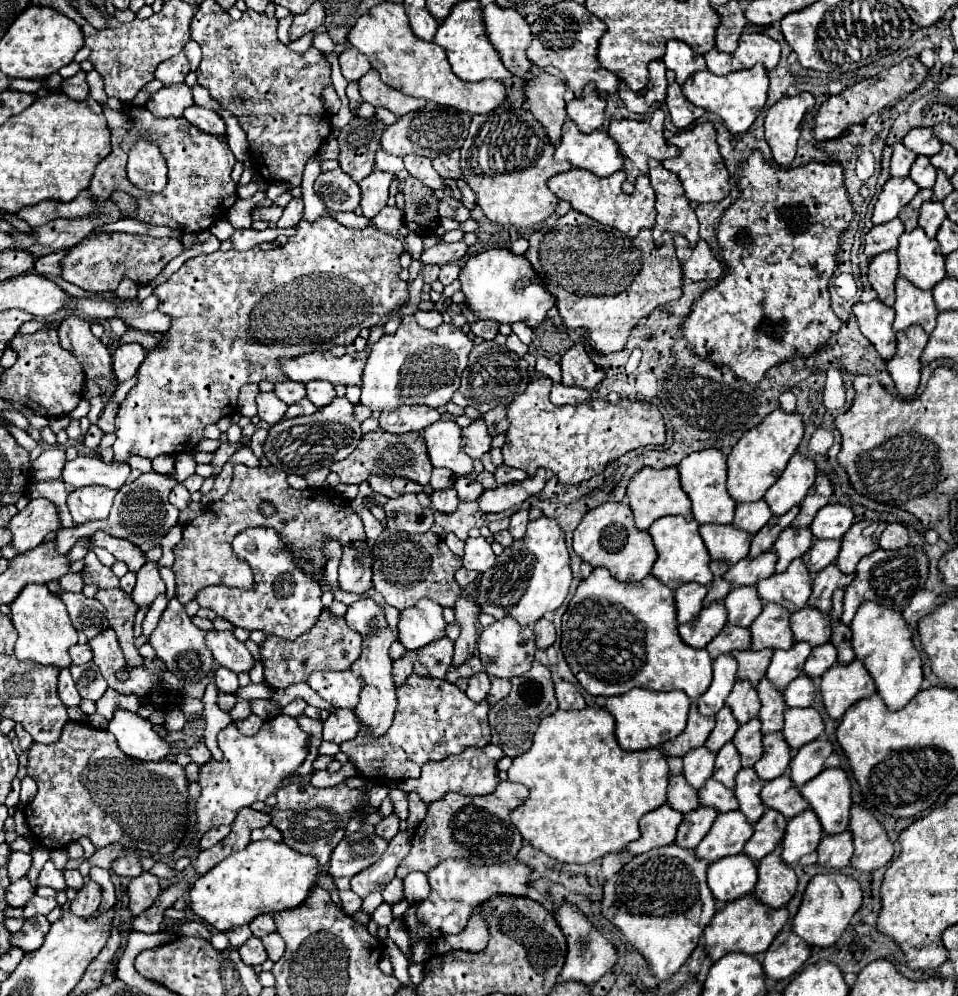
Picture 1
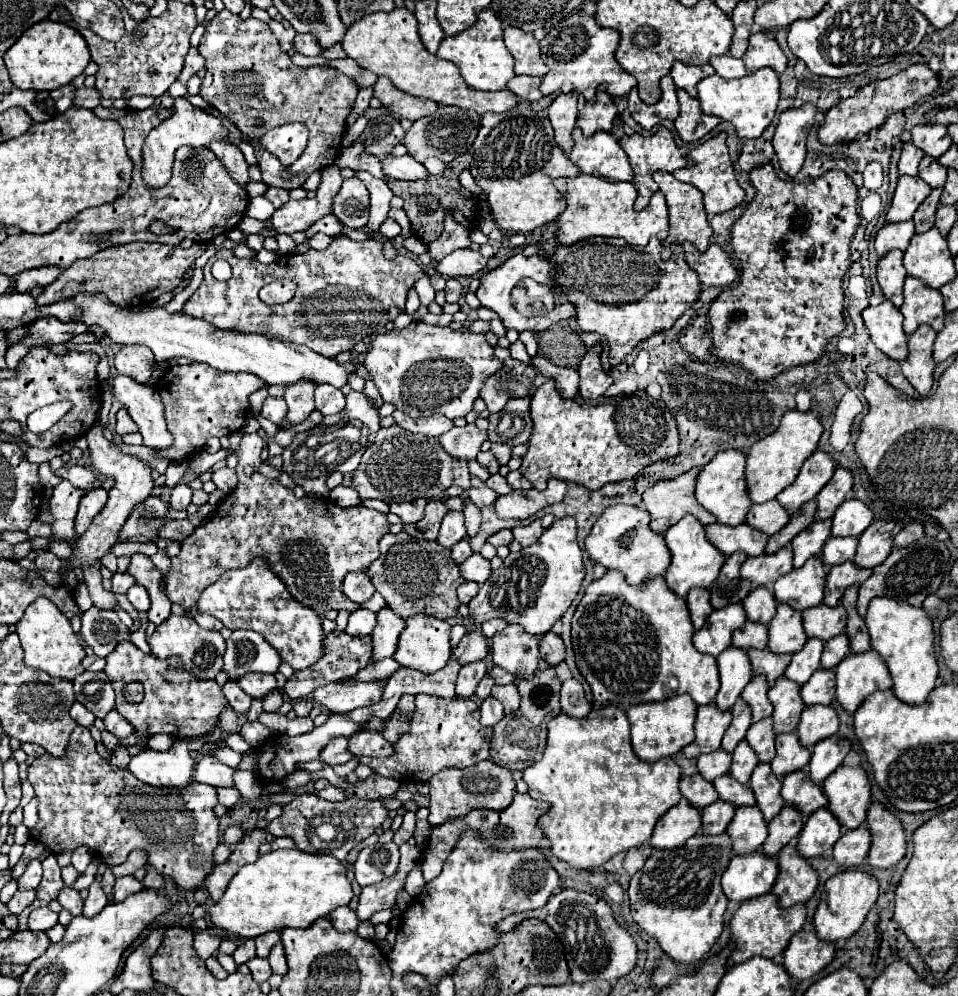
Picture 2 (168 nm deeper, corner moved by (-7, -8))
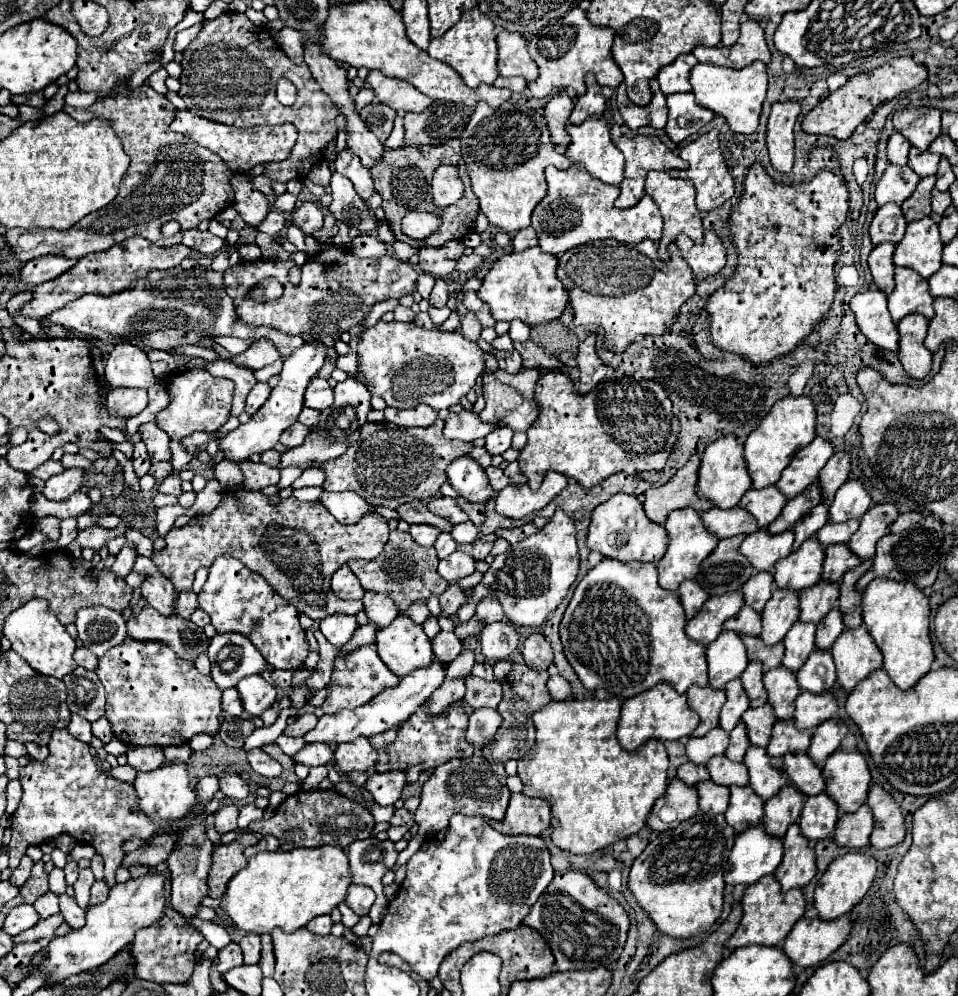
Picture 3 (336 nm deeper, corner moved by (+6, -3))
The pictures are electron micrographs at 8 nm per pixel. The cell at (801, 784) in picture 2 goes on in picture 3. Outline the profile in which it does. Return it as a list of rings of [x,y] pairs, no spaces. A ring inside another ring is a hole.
[[[788,753],[782,757],[784,773],[792,787],[796,787],[802,795],[820,795],[824,791],[824,777],[820,767],[816,767],[806,753]]]

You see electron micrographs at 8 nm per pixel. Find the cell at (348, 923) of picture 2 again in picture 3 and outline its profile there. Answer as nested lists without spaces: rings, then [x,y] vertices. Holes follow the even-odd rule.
[[[320,915],[320,917],[312,919],[312,923],[308,923],[308,929],[312,933],[318,933],[318,935],[328,935],[332,931],[332,917],[330,915]]]

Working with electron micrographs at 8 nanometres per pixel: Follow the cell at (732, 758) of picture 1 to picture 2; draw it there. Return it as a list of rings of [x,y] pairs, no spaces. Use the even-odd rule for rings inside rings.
[[[741,740],[737,744],[737,748],[733,750],[733,764],[731,764],[733,778],[747,784],[749,782],[749,776],[751,776],[751,772],[753,772],[753,768],[757,764],[759,764],[757,754],[753,752],[753,748],[745,740]]]

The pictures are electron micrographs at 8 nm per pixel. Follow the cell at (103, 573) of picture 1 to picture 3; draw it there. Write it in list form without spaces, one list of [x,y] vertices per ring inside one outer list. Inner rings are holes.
[[[126,543],[126,545],[122,547],[122,551],[116,555],[116,561],[114,561],[114,565],[110,567],[110,571],[112,571],[114,575],[126,577],[126,575],[132,571],[134,559],[136,559],[136,551],[134,551],[134,545],[132,545],[132,543]]]

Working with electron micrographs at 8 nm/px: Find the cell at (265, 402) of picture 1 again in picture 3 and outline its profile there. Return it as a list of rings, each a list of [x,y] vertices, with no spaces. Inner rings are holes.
[[[256,383],[254,387],[252,387],[252,391],[248,393],[248,397],[246,397],[246,413],[248,415],[254,415],[264,403],[266,403],[266,399],[270,397],[270,385],[268,383]]]

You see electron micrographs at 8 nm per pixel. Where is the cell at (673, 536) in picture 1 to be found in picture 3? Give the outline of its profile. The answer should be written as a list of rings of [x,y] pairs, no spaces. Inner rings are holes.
[[[690,507],[686,509],[676,509],[668,515],[664,521],[664,529],[668,533],[668,547],[664,557],[658,561],[658,581],[662,589],[676,591],[682,581],[694,579],[698,575],[700,563],[712,553],[712,549],[718,545],[718,539],[714,539],[712,533],[704,531],[704,525],[698,517],[698,513]]]

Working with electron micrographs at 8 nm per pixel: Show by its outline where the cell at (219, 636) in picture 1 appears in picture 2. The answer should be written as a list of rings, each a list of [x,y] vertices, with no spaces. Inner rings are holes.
[[[269,674],[245,676],[245,680],[239,680],[237,684],[241,686],[241,690],[245,694],[249,694],[251,698],[259,698],[259,700],[263,700],[273,690],[277,690],[277,680],[275,680],[275,676],[269,676]]]

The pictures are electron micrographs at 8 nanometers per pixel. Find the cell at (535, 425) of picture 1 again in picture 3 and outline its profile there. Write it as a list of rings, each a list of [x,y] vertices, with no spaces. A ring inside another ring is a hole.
[[[554,370],[538,379],[534,389],[534,399],[540,413],[538,413],[538,419],[528,429],[528,443],[518,457],[520,471],[528,477],[528,487],[534,491],[540,487],[546,471],[558,471],[578,481],[586,489],[622,471],[628,475],[636,475],[640,471],[660,471],[664,469],[664,463],[668,455],[672,453],[672,447],[680,431],[678,421],[672,413],[672,401],[668,399],[664,387],[654,381],[610,379],[606,383],[600,383],[590,393],[578,395],[568,375]]]

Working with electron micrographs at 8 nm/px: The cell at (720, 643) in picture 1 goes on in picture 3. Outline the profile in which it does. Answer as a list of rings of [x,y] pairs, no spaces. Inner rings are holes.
[[[744,605],[738,615],[734,615],[732,619],[728,619],[724,623],[724,629],[726,631],[734,631],[738,635],[746,633],[746,635],[752,635],[752,637],[758,637],[760,631],[762,631],[762,623],[760,623],[760,613],[756,613],[752,607]]]

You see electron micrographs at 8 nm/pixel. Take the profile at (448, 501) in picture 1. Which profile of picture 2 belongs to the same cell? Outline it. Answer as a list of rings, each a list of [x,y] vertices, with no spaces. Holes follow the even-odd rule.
[[[449,512],[449,516],[445,516],[445,520],[441,522],[441,530],[437,536],[437,542],[445,548],[453,548],[453,544],[457,544],[459,540],[463,540],[467,536],[465,532],[465,520],[463,520],[463,512]]]

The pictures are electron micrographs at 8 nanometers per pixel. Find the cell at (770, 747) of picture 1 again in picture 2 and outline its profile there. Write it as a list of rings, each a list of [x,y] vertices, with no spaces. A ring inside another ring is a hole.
[[[787,732],[787,734],[777,734],[777,756],[771,762],[771,768],[777,778],[787,776],[793,770],[799,770],[809,764],[811,760],[811,750],[799,744],[797,732]]]

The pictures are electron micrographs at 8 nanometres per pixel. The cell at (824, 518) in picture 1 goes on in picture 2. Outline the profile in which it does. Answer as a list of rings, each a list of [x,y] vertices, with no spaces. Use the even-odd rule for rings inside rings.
[[[857,498],[845,500],[833,516],[831,536],[859,536],[871,522],[873,512],[867,504],[863,504]]]

